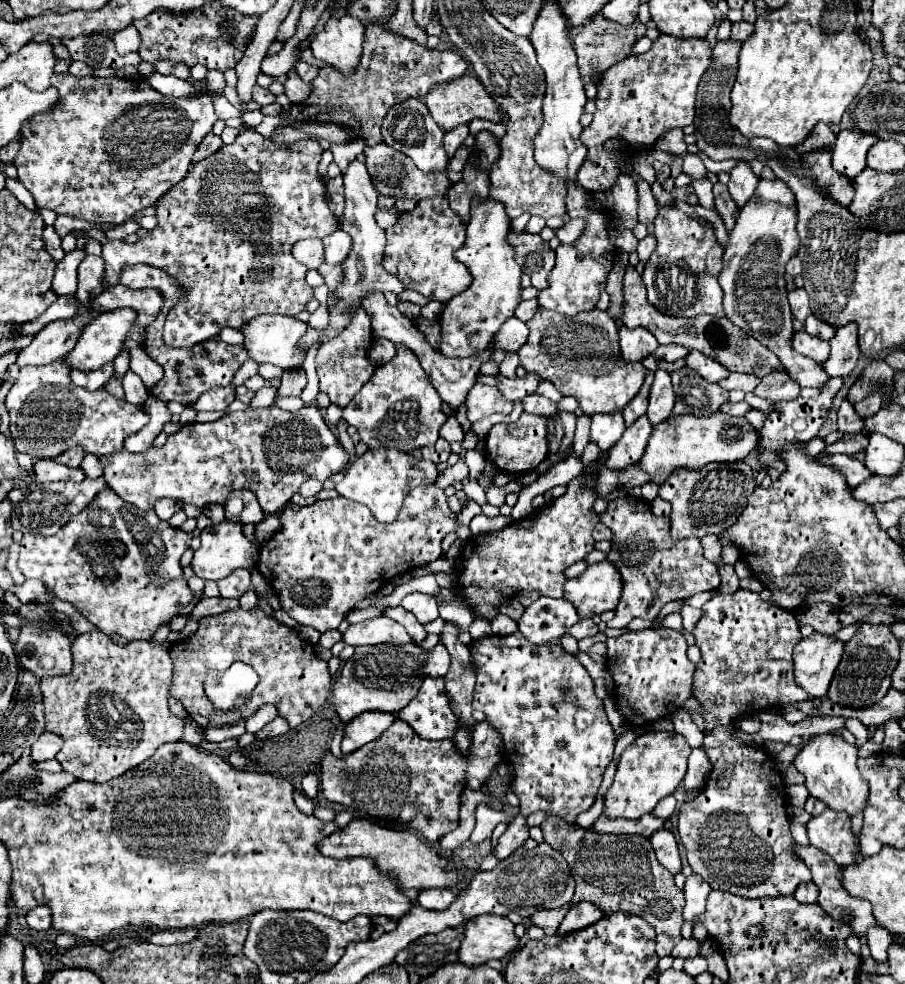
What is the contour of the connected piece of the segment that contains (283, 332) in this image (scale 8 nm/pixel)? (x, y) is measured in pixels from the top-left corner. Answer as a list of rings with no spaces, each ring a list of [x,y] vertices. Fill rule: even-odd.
[[[257,315],[255,319],[249,319],[247,327],[241,327],[239,331],[243,333],[243,349],[247,351],[249,359],[253,359],[257,365],[271,363],[283,369],[301,367],[305,353],[297,347],[297,343],[307,331],[307,323],[301,323],[287,315]]]

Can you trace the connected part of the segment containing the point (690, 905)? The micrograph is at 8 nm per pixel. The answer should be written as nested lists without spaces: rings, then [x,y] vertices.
[[[693,873],[693,875],[687,877],[683,891],[685,891],[685,899],[687,899],[685,909],[683,909],[683,917],[685,917],[691,925],[697,925],[697,919],[695,919],[695,917],[703,913],[703,909],[705,909],[705,899],[707,899],[707,895],[711,893],[711,887],[709,887],[707,881],[703,881],[701,875]]]

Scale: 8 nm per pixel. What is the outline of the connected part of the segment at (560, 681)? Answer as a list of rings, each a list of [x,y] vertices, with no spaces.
[[[517,631],[507,637],[491,635],[477,639],[471,647],[473,661],[477,665],[477,687],[473,709],[481,709],[487,721],[501,733],[505,757],[513,765],[515,779],[511,789],[521,799],[521,815],[535,811],[547,811],[569,823],[575,823],[577,815],[587,811],[601,787],[603,771],[613,759],[615,733],[605,713],[603,701],[593,691],[593,679],[579,659],[561,647],[537,647],[531,645]]]

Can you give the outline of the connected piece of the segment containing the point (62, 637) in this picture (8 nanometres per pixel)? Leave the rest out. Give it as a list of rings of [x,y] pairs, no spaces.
[[[25,625],[15,643],[15,653],[23,669],[37,677],[67,675],[71,671],[71,639],[57,629]]]

